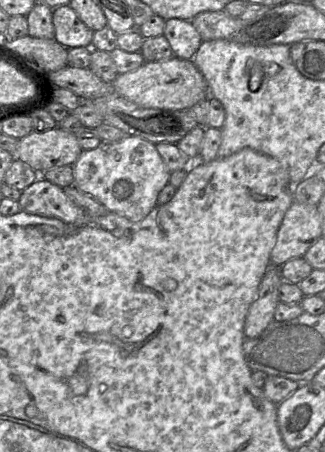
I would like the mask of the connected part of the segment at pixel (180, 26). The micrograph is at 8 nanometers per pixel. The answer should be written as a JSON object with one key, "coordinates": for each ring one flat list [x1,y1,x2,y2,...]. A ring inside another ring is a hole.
{"coordinates":[[165,20,163,35,168,40,174,56,181,59,193,59,202,43,201,35,190,20]]}

